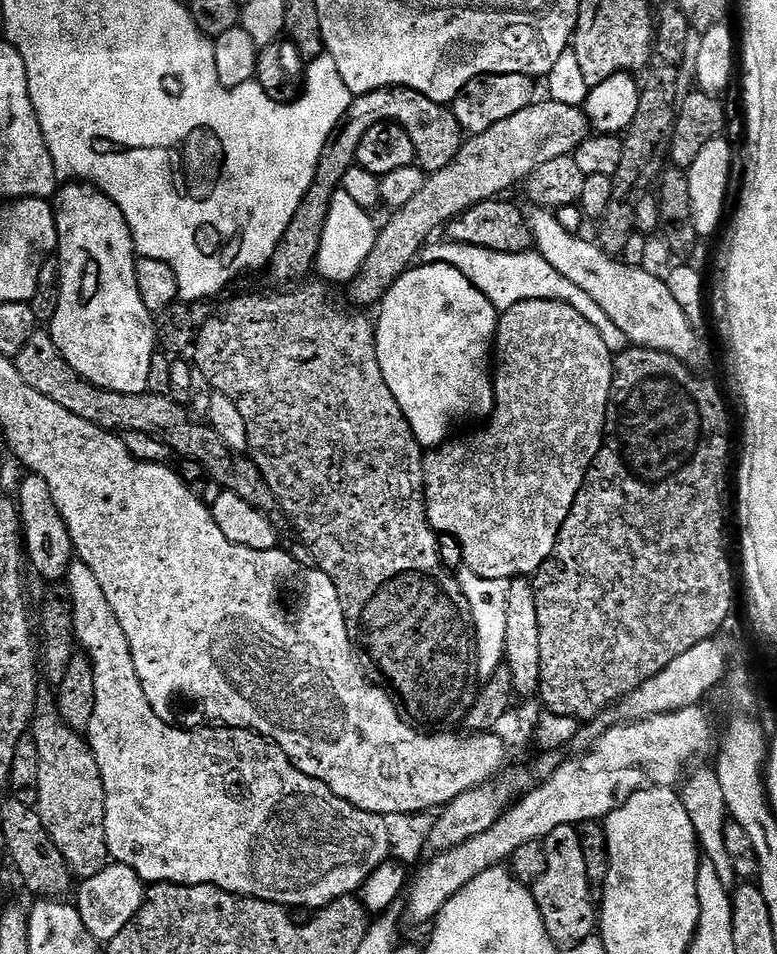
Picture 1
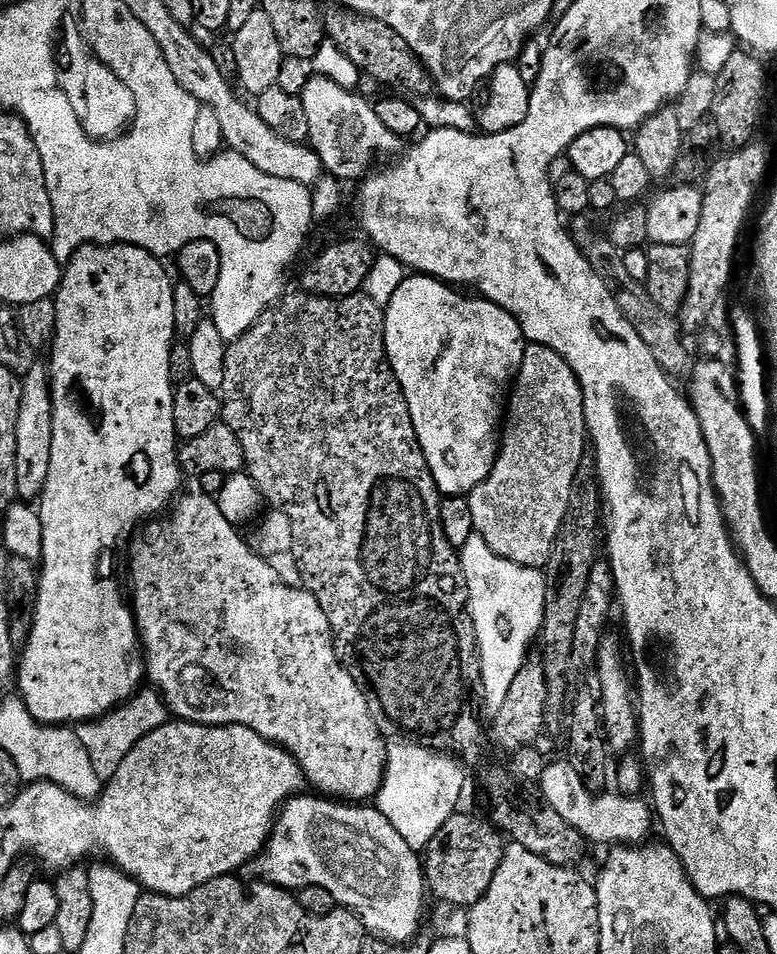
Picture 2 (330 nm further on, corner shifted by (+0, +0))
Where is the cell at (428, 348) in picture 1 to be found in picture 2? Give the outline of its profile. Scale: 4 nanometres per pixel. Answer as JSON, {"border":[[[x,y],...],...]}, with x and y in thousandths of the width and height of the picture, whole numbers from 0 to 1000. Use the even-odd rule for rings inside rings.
{"border":[[[530,287],[512,300],[512,304],[507,305],[507,310],[494,323],[494,367],[505,384],[505,390],[512,396],[515,407],[520,410],[520,416],[528,426],[528,438],[533,442],[535,458],[546,474],[553,497],[561,506],[561,513],[571,520],[602,520],[631,497],[644,473],[645,462],[641,460],[641,450],[646,444],[651,416],[655,414],[665,390],[669,389],[677,364],[674,347],[669,345],[667,336],[650,323],[642,323],[636,317],[622,312],[606,314],[605,311],[591,310],[587,306],[591,305],[586,301],[573,298],[569,294],[562,294],[560,289]]]}

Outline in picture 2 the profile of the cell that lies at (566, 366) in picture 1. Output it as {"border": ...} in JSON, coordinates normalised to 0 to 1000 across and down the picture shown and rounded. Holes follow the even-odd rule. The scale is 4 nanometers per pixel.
{"border":[[[681,360],[674,366],[674,374],[672,375],[672,384],[665,390],[663,399],[656,408],[656,418],[651,423],[651,435],[646,440],[646,464],[644,473],[636,484],[636,488],[631,493],[631,497],[618,506],[610,515],[602,520],[605,526],[605,535],[610,539],[610,551],[613,552],[613,561],[622,564],[625,572],[631,572],[631,577],[636,577],[636,581],[641,581],[646,585],[651,585],[663,591],[671,591],[678,595],[699,596],[705,590],[713,568],[721,559],[723,547],[728,543],[728,535],[734,530],[734,518],[736,513],[744,506],[746,492],[753,485],[752,470],[754,474],[754,450],[752,448],[752,411],[746,408],[746,401],[741,398],[739,388],[734,388],[734,384],[723,376],[717,369],[708,367],[696,361]]]}

